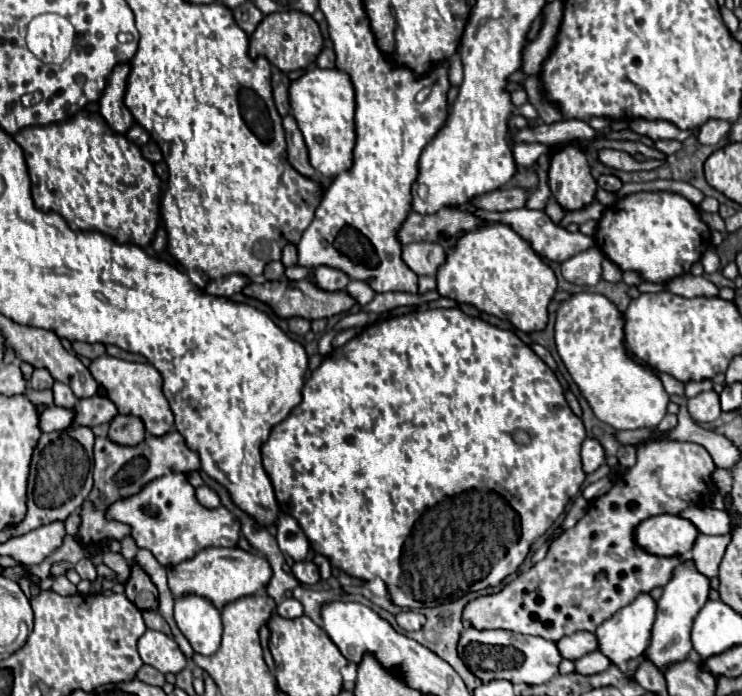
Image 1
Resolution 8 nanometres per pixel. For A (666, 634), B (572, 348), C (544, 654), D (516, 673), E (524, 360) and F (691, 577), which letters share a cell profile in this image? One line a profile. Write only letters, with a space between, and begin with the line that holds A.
A F
B
C D
E

